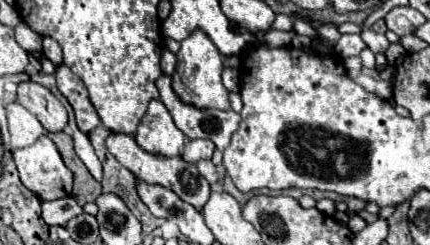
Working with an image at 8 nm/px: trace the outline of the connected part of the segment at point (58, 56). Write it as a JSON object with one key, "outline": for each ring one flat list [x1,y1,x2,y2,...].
{"outline":[[44,37,44,43,42,45,44,45,42,47,44,55,54,63,54,67,62,65,62,49,60,49,60,45,54,39,50,39,50,37]]}

